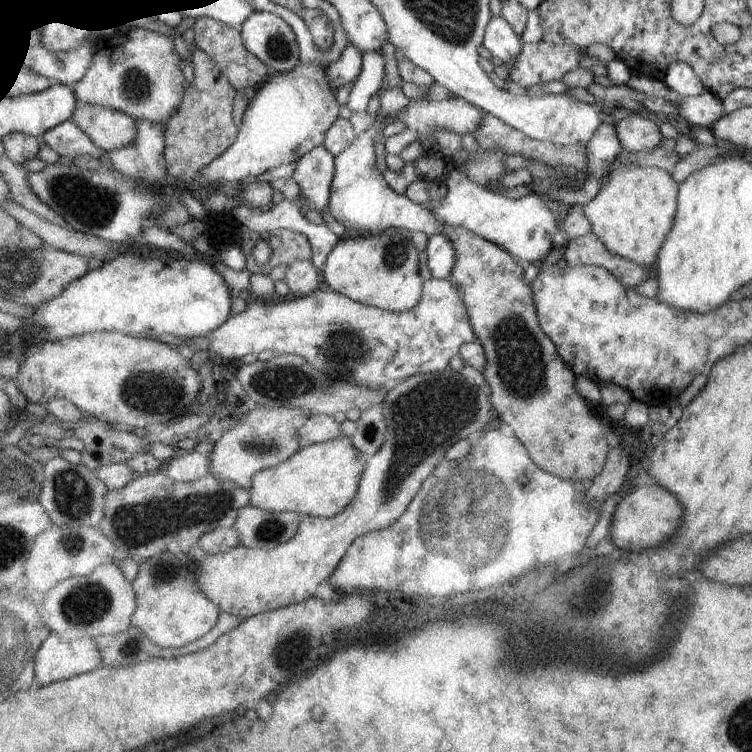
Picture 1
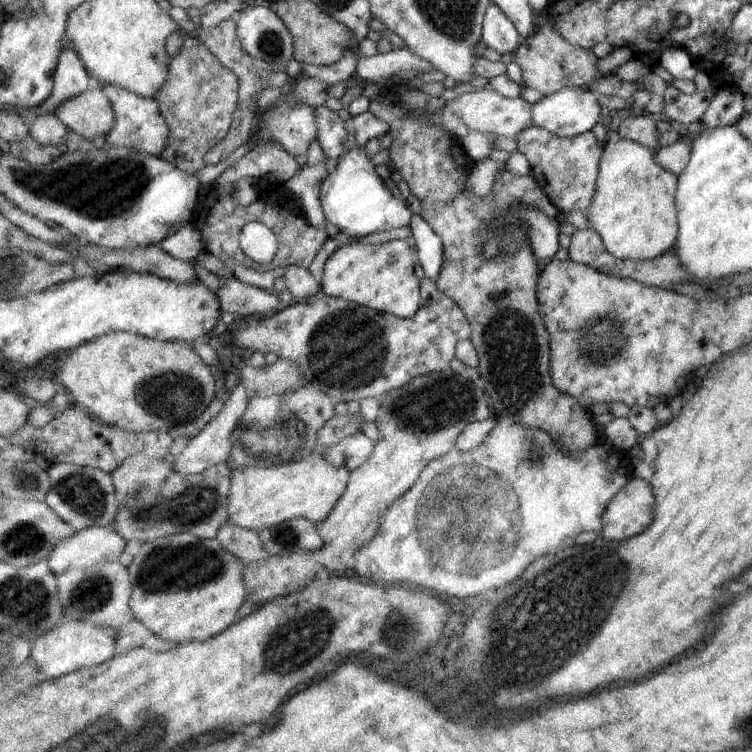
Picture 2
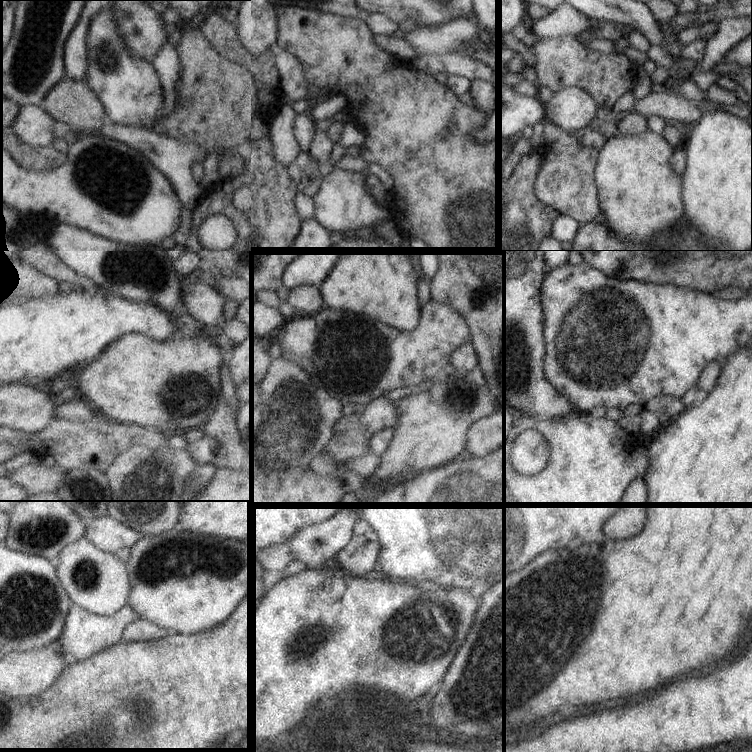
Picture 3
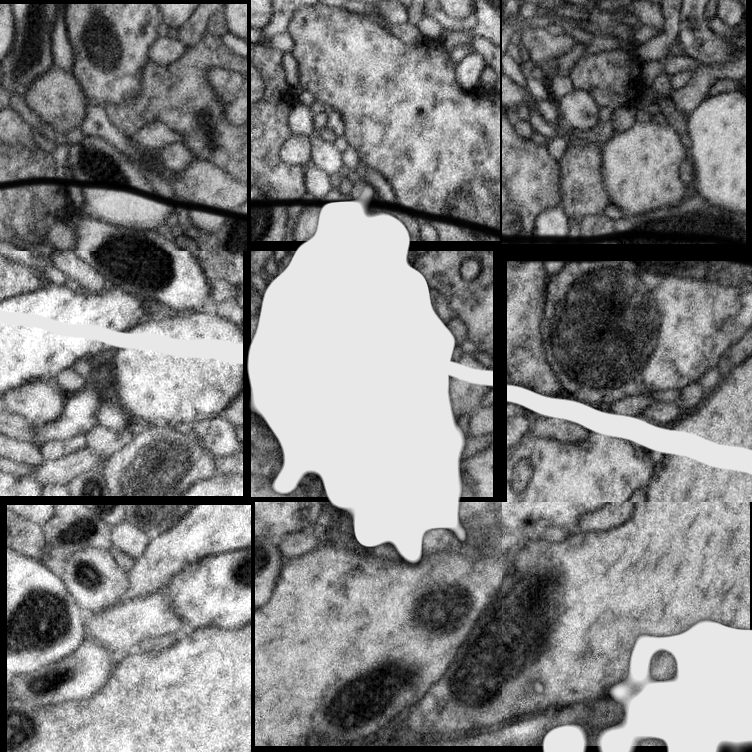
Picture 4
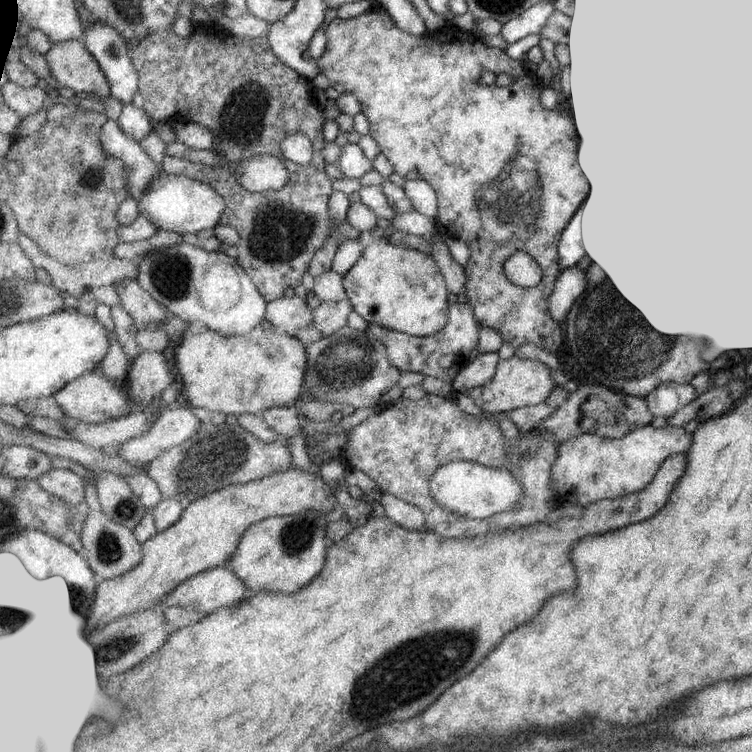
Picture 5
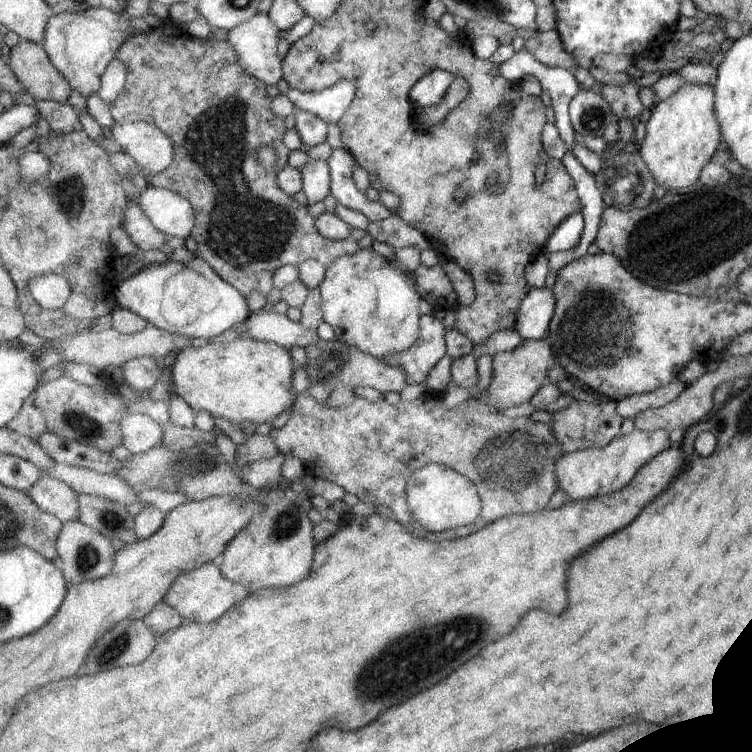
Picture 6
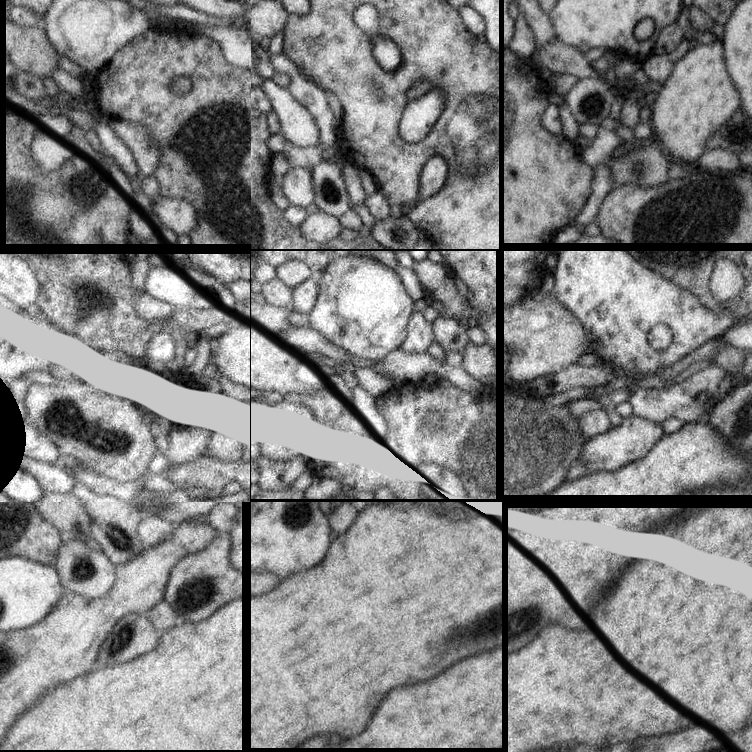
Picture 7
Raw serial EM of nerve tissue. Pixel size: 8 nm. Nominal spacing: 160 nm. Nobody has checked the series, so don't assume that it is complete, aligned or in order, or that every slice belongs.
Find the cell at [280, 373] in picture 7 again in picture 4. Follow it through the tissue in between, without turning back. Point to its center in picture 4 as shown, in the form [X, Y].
[180, 378]

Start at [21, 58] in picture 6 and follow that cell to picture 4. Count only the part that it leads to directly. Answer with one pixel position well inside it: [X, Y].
[59, 98]

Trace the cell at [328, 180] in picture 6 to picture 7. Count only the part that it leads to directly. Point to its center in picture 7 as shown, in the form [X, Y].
[298, 184]

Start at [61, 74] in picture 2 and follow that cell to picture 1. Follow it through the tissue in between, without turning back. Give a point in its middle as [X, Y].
[34, 114]

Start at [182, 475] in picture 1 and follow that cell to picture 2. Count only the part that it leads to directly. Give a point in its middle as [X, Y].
[215, 445]

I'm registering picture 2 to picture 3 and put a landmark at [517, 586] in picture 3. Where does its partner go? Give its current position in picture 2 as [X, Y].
[513, 579]

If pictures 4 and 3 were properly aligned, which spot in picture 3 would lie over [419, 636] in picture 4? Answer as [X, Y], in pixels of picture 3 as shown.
[421, 645]

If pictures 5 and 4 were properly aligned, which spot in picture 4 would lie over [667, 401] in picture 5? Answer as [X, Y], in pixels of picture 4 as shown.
[645, 402]

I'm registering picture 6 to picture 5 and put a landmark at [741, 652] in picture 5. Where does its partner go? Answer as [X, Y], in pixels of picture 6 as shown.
[712, 660]

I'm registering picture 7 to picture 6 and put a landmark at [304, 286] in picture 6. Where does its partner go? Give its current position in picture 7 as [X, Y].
[292, 286]

